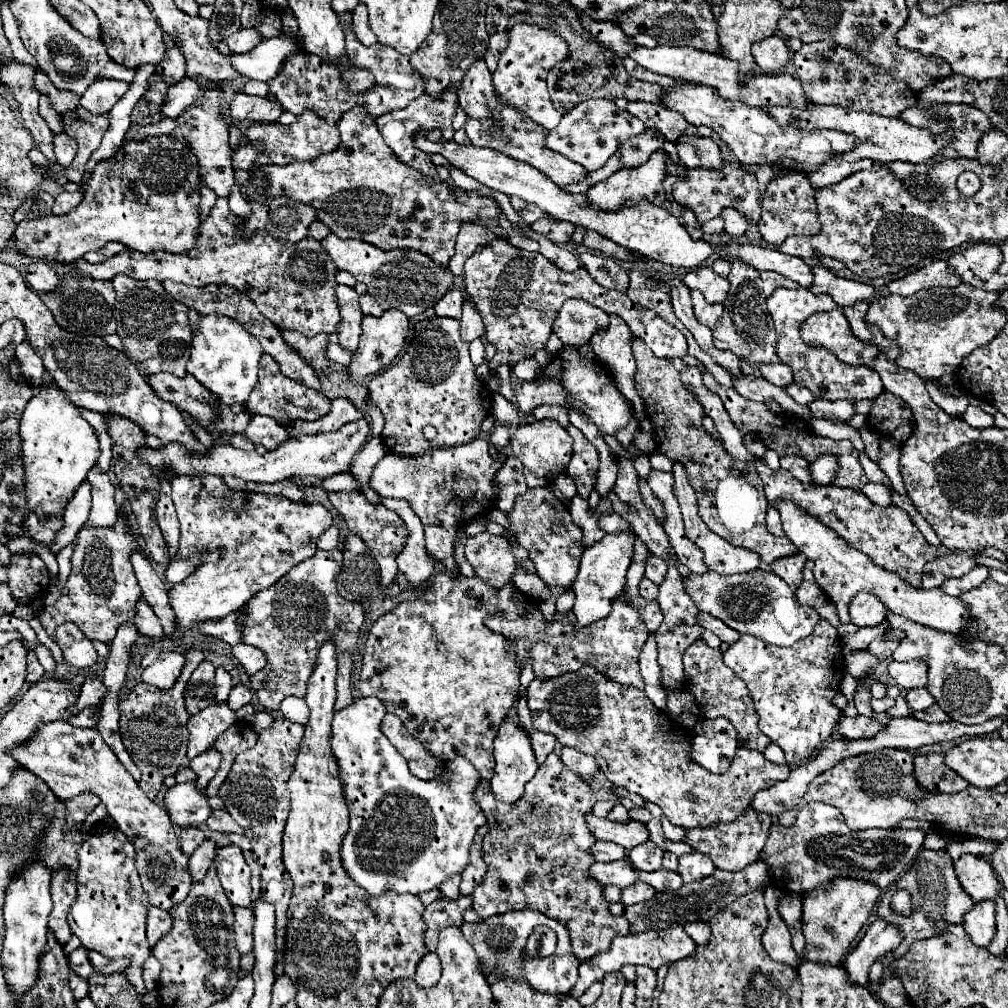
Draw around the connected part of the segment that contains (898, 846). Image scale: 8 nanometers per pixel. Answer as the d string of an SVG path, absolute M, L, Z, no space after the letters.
M810 802L798 810L794 826L786 828L776 824L770 828L770 838L760 858L770 866L772 884L778 888L784 884L788 892L808 892L818 886L826 888L834 878L866 880L886 890L910 870L910 864L922 848L924 836L922 830L902 828L854 832L848 828L838 808L824 802Z

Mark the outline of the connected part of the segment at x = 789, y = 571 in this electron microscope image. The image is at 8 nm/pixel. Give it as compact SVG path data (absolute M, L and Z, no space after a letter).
M798 552L794 556L786 556L786 558L778 558L770 564L772 572L778 574L792 590L796 590L800 586L802 580L802 566L804 566L806 558Z

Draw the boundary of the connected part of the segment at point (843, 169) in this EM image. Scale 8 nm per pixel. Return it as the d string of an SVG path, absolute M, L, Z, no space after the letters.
M838 158L838 160L830 160L830 164L822 164L822 168L818 168L818 172L812 172L808 176L810 184L814 188L822 188L822 186L830 186L830 184L836 184L840 182L842 178L850 176L852 172L858 172L858 170L874 170L878 168L878 164L873 164L871 159L861 159L856 162L846 162L844 158Z

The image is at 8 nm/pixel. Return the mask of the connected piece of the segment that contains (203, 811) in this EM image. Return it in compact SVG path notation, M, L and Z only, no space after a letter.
M192 782L174 784L172 788L168 788L164 794L164 808L170 820L182 830L200 826L212 812L206 802L206 794L198 792Z

